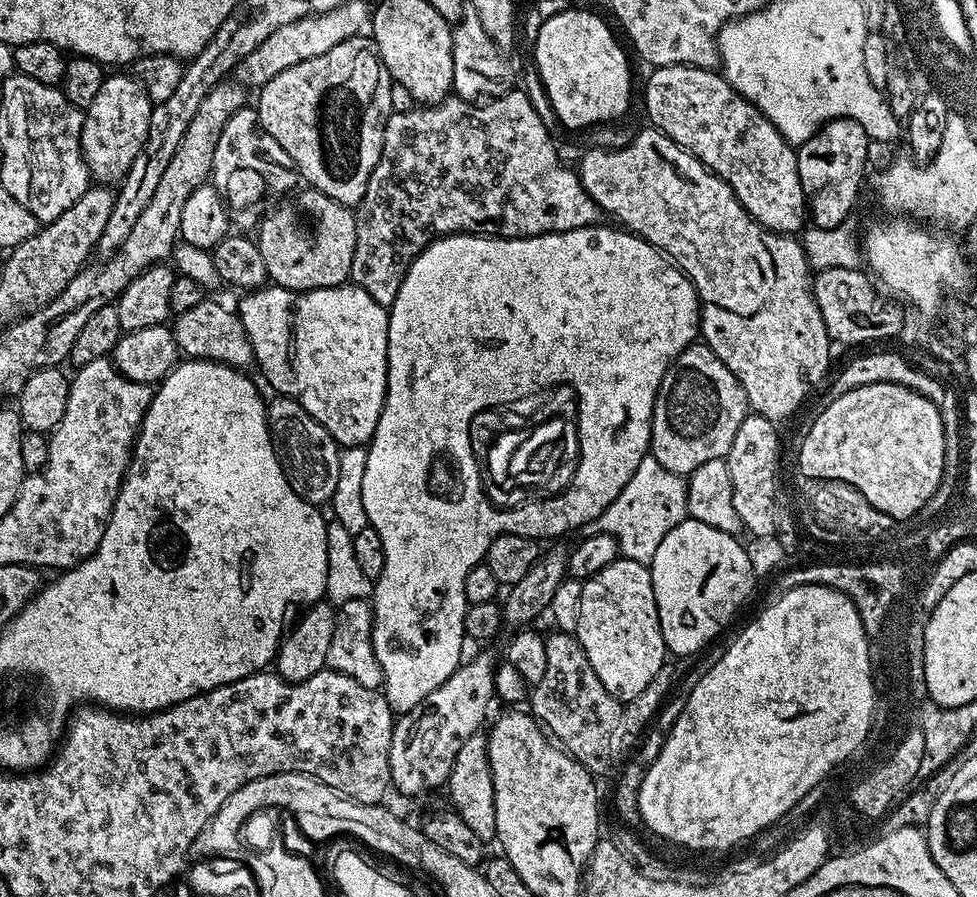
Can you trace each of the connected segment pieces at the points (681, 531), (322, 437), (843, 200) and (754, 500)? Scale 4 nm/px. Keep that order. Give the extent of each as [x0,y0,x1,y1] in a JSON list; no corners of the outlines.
[[650,518,754,656],[268,395,341,506],[796,118,868,228],[726,414,780,536]]

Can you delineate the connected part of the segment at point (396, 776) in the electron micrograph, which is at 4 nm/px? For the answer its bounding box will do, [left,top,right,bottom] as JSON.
[390,653,498,796]

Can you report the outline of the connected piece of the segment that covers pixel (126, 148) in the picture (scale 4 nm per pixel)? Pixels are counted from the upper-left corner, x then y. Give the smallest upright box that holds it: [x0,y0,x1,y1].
[80,75,153,186]

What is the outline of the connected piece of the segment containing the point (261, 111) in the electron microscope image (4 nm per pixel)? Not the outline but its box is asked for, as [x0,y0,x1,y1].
[254,34,394,205]

